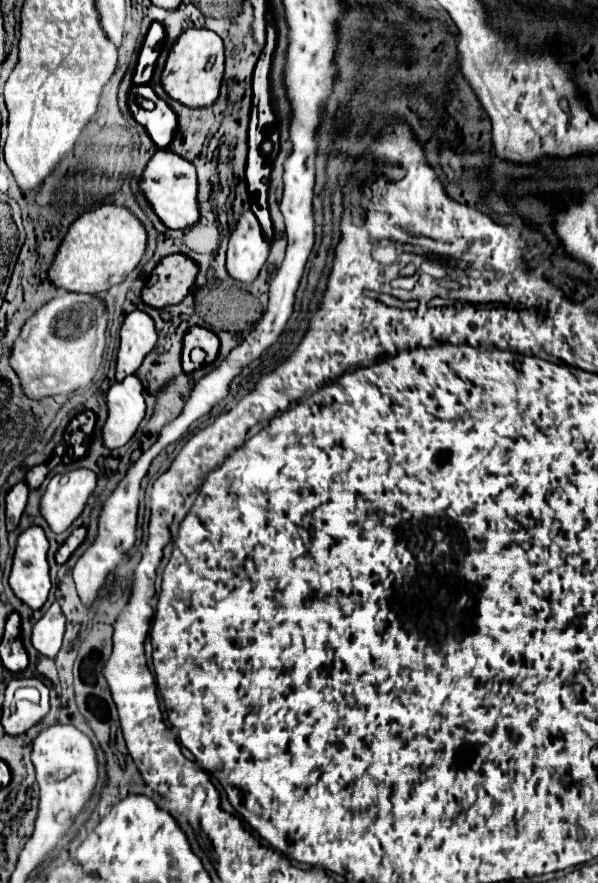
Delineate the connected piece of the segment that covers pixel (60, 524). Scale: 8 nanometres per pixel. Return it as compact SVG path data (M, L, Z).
M90 469L70 471L66 479L64 479L64 473L62 475L54 475L50 479L48 487L46 487L46 493L44 493L42 501L40 501L40 511L42 511L44 519L48 521L50 529L54 533L64 533L80 517L80 513L86 509L88 499L94 493L94 489L96 489L96 473L90 471Z

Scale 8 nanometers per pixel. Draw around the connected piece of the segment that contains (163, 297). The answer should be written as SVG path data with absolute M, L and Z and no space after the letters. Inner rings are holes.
M184 253L164 257L152 271L154 281L142 289L144 303L162 309L180 303L196 283L198 263Z

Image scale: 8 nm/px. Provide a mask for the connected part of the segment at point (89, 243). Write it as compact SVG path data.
M116 203L102 205L100 209L80 215L72 223L70 231L60 243L60 249L54 257L48 275L56 287L98 295L100 291L106 291L112 285L122 283L128 277L128 273L136 269L136 265L142 261L146 253L146 245L146 227L136 215L132 215L128 207Z

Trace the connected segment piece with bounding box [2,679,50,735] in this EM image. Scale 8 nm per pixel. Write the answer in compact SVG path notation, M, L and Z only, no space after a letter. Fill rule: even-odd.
M16 679L12 681L12 687L36 687L40 691L40 703L28 703L28 701L18 701L16 709L10 713L10 717L2 719L4 731L8 735L22 735L26 733L30 727L34 727L36 723L40 723L46 713L50 711L50 697L48 697L48 687L38 681L38 679Z

